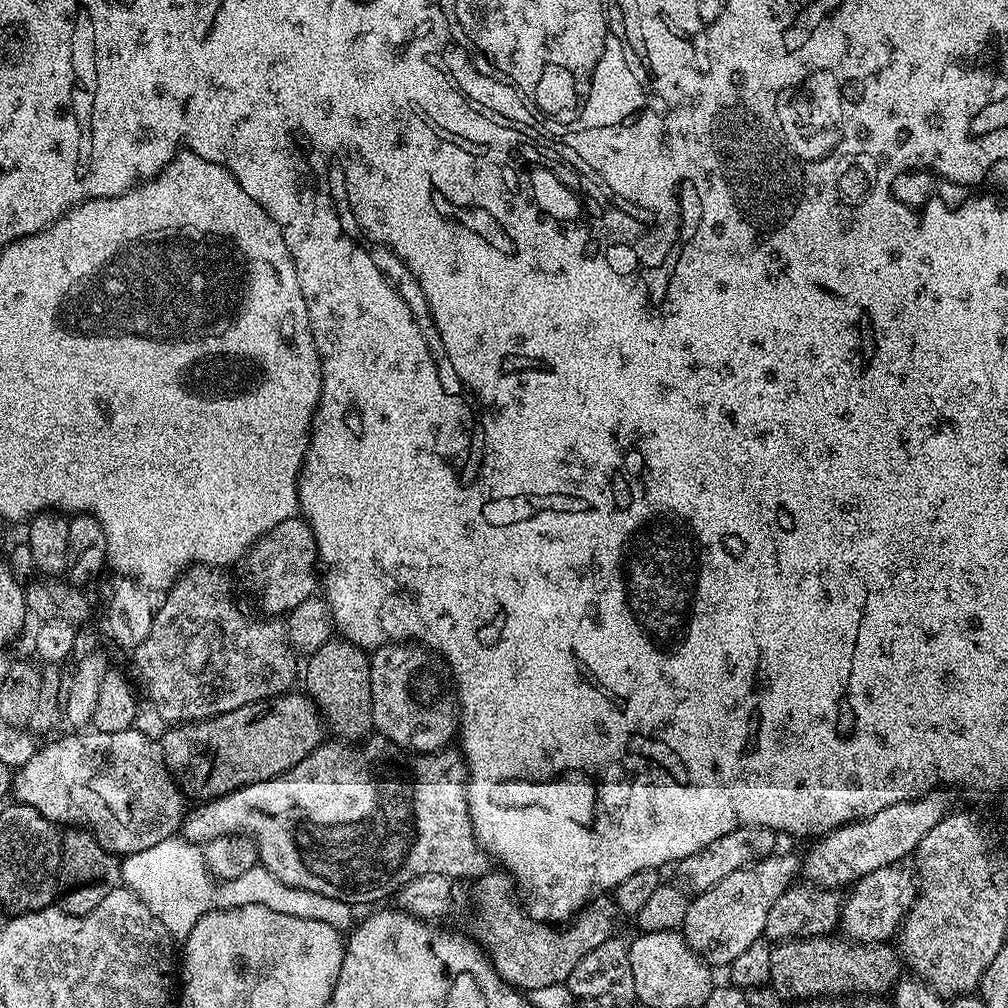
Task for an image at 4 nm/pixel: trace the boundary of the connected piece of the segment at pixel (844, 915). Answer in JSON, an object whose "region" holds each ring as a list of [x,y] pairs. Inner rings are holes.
{"region":[[[903,863],[882,866],[882,870],[874,870],[851,885],[852,893],[844,900],[839,922],[847,939],[857,944],[883,944],[897,935],[904,917],[916,901],[918,891],[918,880],[913,869],[904,867],[908,866]]]}

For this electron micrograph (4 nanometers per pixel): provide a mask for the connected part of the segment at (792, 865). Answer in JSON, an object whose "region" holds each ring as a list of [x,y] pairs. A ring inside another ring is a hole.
{"region":[[[783,850],[767,856],[765,860],[759,860],[757,864],[751,864],[742,870],[734,870],[734,874],[722,878],[722,882],[689,899],[682,929],[684,940],[705,964],[730,966],[734,958],[738,958],[738,954],[744,953],[754,941],[764,936],[770,906],[778,902],[780,895],[801,875],[801,872],[801,857]]]}

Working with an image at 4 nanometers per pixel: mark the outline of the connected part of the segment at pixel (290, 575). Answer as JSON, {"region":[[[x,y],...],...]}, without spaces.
{"region":[[[293,518],[274,526],[264,536],[259,536],[253,540],[252,547],[244,553],[242,565],[248,571],[248,576],[252,579],[252,588],[260,592],[261,613],[272,618],[280,618],[294,610],[302,602],[306,602],[311,596],[318,592],[318,557],[316,555],[316,539],[312,533],[312,527],[303,518]]]}

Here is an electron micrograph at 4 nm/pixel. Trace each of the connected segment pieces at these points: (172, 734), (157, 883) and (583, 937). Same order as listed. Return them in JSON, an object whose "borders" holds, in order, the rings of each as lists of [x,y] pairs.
{"borders":[[[[289,690],[279,696],[271,696],[268,700],[260,700],[256,704],[247,704],[209,720],[169,727],[169,732],[158,740],[160,750],[164,753],[164,765],[168,767],[181,789],[189,797],[197,796],[195,799],[200,802],[225,796],[227,792],[233,792],[242,786],[250,786],[254,782],[262,782],[289,772],[294,766],[298,766],[298,762],[302,762],[302,758],[319,748],[326,736],[326,725],[316,711],[315,704],[307,695],[297,692]]],[[[173,838],[158,842],[158,846],[150,846],[150,850],[138,850],[134,854],[123,857],[120,860],[120,878],[123,887],[130,889],[166,926],[166,930],[172,936],[173,941],[182,942],[194,930],[194,926],[207,912],[215,912],[218,908],[237,908],[247,904],[261,904],[270,910],[278,910],[278,914],[290,914],[294,918],[310,918],[310,922],[326,922],[326,926],[334,926],[342,934],[347,933],[353,927],[353,905],[342,902],[338,898],[326,898],[326,894],[314,894],[314,890],[302,890],[294,886],[286,886],[286,882],[278,882],[274,874],[270,874],[263,866],[257,866],[246,870],[246,874],[233,880],[217,880],[208,871],[208,864],[204,860],[204,849],[199,844],[189,844],[183,838]]],[[[503,870],[488,871],[475,881],[474,887],[474,904],[480,909],[472,920],[471,935],[487,952],[499,976],[525,994],[539,990],[541,986],[567,982],[570,970],[574,970],[590,950],[617,935],[618,909],[611,895],[597,895],[576,913],[571,922],[557,926],[528,915],[525,905],[516,901],[518,892],[511,875]]]]}

